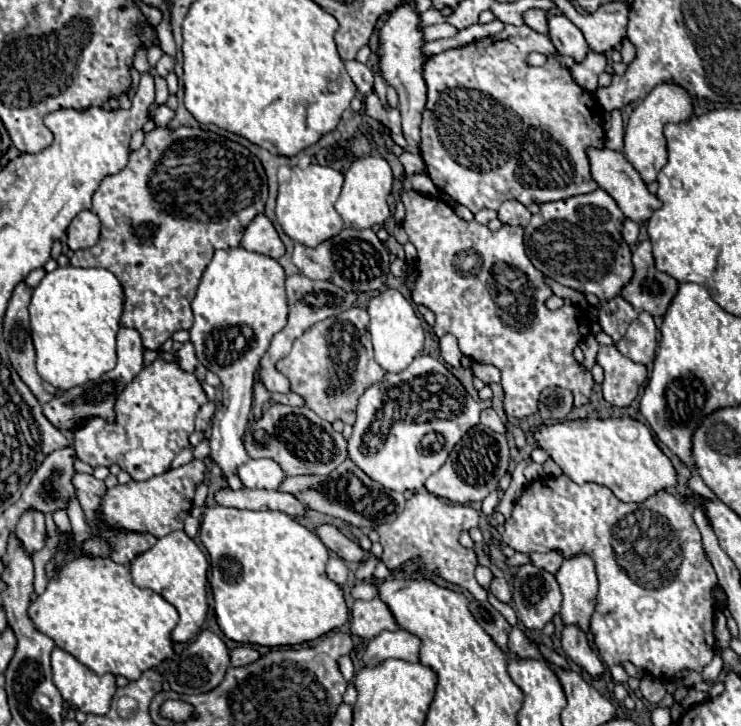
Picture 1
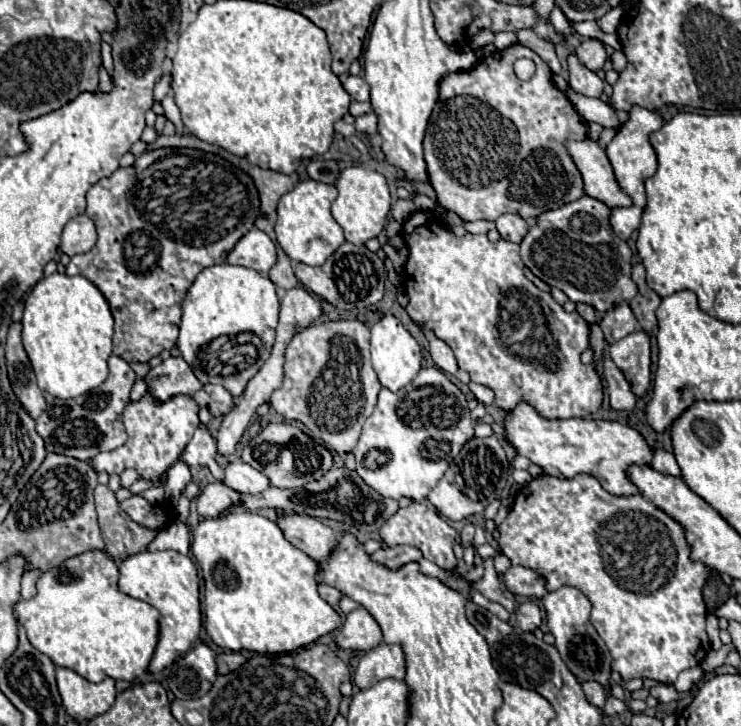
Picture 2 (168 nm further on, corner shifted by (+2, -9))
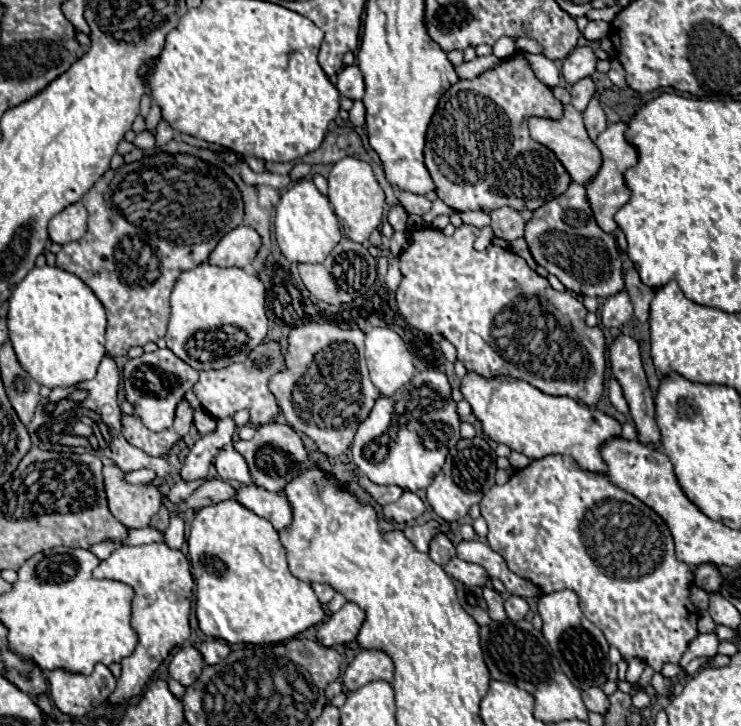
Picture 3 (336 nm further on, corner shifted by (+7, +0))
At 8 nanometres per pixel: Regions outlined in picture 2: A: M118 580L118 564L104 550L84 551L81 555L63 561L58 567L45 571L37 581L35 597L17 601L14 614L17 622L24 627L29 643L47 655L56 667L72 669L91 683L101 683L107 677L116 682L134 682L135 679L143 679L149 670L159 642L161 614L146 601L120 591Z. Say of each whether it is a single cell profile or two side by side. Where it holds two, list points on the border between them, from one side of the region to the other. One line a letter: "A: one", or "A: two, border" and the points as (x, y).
A: one

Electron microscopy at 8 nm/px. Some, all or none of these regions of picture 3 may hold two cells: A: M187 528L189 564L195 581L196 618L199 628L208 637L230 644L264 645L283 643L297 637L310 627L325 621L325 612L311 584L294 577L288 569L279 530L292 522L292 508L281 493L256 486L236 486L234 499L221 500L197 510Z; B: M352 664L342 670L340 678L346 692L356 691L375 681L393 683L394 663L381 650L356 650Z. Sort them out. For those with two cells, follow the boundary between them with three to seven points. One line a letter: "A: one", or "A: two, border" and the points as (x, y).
A: two, border (232, 499), (239, 501), (245, 507), (267, 519), (277, 531)
B: one

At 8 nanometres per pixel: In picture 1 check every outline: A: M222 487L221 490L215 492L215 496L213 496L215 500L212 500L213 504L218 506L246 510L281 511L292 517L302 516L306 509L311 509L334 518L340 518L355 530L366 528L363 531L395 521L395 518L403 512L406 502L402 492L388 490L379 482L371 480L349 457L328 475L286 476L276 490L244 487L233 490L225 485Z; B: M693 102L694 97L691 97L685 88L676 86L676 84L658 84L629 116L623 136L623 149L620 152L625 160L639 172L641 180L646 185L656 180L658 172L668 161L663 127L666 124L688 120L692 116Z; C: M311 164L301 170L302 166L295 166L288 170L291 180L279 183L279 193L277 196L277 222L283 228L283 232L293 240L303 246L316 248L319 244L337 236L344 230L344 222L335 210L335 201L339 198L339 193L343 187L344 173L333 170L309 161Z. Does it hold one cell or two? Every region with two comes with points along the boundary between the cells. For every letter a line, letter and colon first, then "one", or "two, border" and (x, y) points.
A: two, border (276, 490), (294, 495), (306, 508)
B: one
C: one

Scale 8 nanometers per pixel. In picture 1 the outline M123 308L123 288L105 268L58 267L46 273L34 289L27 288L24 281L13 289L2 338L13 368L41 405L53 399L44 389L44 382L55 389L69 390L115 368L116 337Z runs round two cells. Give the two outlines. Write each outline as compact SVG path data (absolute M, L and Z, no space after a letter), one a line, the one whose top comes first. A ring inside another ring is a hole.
M68 265L67 267L58 267L53 272L48 272L39 281L39 285L32 289L31 301L28 306L29 324L31 328L31 338L36 352L36 369L44 382L51 384L55 389L69 390L74 386L82 386L88 382L97 380L99 377L113 370L117 362L116 354L116 337L117 332L120 330L119 321L124 308L124 294L123 288L117 280L116 276L105 270L105 268L79 268Z
M24 281L13 289L4 317L2 338L5 339L9 360L13 368L15 368L18 376L23 380L23 383L28 386L31 392L33 392L35 398L37 398L42 405L43 402L50 402L49 400L52 400L53 396L51 396L51 393L47 394L48 392L43 387L44 381L41 379L41 376L39 376L36 369L36 352L31 338L28 312L31 294L32 289L27 288Z

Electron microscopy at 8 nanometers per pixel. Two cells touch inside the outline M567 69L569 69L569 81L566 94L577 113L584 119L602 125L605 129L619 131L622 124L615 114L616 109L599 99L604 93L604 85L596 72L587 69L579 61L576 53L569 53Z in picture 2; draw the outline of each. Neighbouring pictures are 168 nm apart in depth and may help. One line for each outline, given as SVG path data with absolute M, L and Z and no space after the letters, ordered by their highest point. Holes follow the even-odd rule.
M569 53L567 57L567 69L569 69L568 85L581 95L586 97L599 98L603 91L603 81L597 76L596 72L587 69L576 53Z
M571 85L566 86L566 94L582 118L598 123L605 129L619 131L621 128L622 124L615 114L616 109L610 107L610 104L604 103L599 98L581 95L574 91Z

